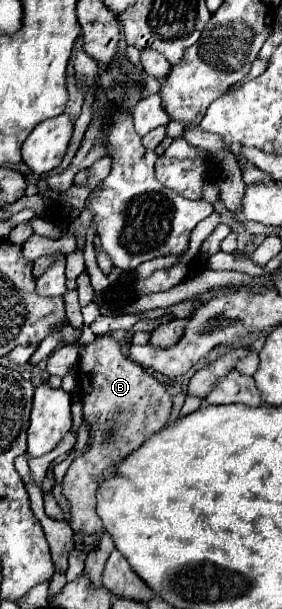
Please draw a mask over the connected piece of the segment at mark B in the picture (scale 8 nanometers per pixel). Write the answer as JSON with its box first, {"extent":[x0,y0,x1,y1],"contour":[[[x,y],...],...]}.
{"extent":[64,336,172,532],"contour":[[[98,336],[86,344],[78,364],[80,388],[84,392],[84,418],[90,422],[90,450],[76,458],[64,476],[64,496],[72,510],[72,530],[104,532],[102,520],[96,514],[96,488],[104,478],[110,478],[116,464],[132,454],[140,444],[162,430],[168,422],[172,398],[166,388],[148,374],[142,366],[124,356],[122,346],[112,336]]]}

